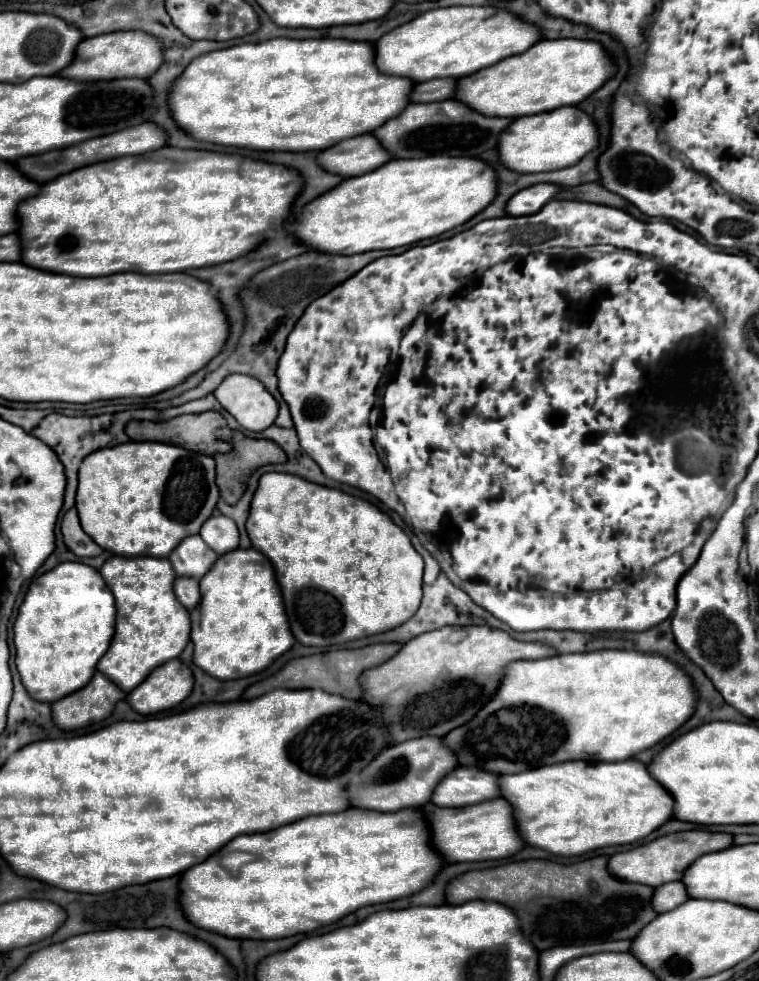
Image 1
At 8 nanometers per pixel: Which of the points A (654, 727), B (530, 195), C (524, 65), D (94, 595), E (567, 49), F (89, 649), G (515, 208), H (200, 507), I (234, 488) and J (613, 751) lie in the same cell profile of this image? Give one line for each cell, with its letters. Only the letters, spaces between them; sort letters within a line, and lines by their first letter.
A J
B G
C E
D F
H
I

